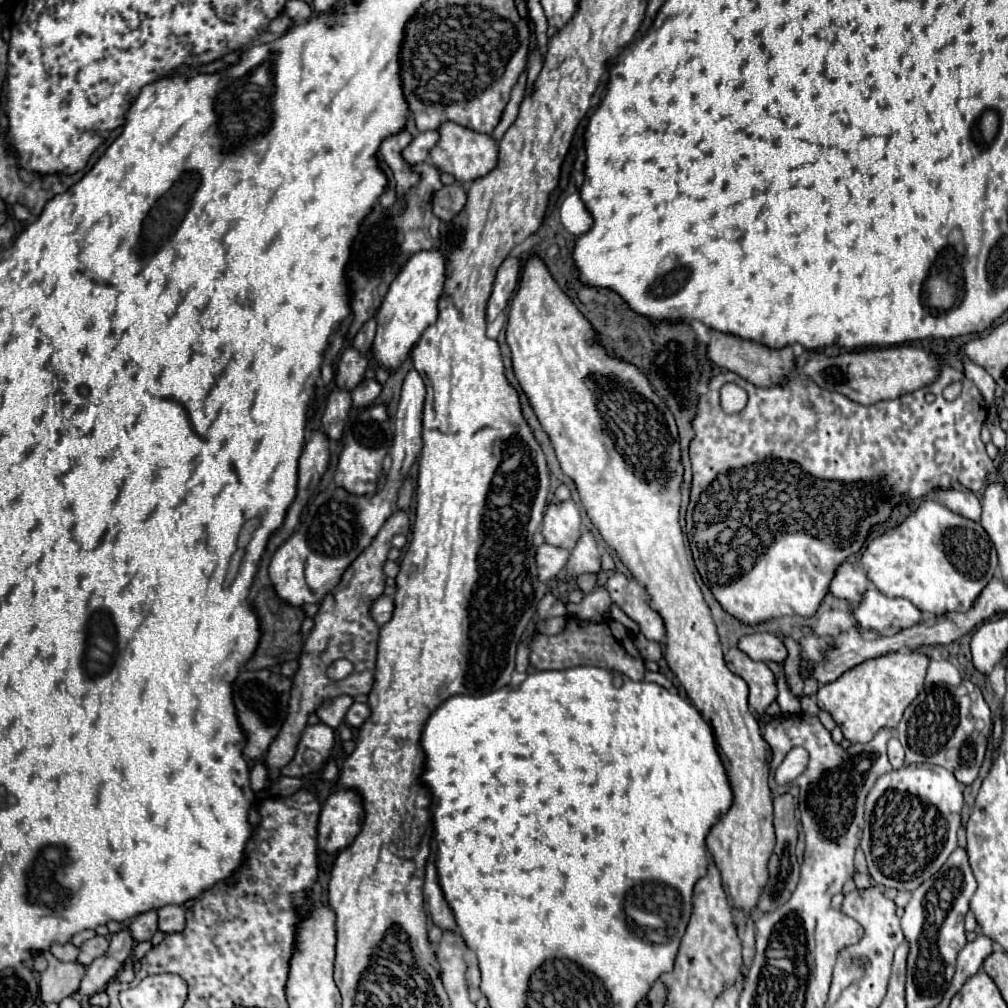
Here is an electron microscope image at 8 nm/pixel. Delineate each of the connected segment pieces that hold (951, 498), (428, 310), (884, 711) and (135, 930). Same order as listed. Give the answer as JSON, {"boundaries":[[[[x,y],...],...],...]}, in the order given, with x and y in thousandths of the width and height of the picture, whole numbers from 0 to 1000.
{"boundaries":[[[[930,485],[930,493],[949,511],[955,511],[963,517],[973,517],[973,497],[963,487],[947,487],[947,485]]],[[[436,247],[416,249],[412,251],[392,279],[386,285],[382,299],[374,309],[374,332],[370,338],[370,354],[376,362],[394,366],[410,342],[416,338],[418,330],[434,318],[434,301],[439,291],[439,283],[443,277],[443,257]]],[[[882,648],[848,664],[842,664],[826,678],[814,680],[809,693],[813,703],[824,707],[834,721],[836,731],[844,737],[862,737],[872,723],[888,723],[896,711],[896,705],[910,691],[916,682],[922,654],[916,648]]],[[[144,904],[136,910],[132,910],[128,924],[134,934],[146,934],[156,924],[156,904]]]]}

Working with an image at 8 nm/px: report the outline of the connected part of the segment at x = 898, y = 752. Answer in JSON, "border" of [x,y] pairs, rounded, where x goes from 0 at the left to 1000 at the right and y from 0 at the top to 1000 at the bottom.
{"border":[[[890,731],[882,733],[882,737],[880,737],[880,749],[882,749],[882,755],[884,755],[886,763],[894,763],[896,761],[898,747],[896,747],[896,741],[894,741],[894,737],[892,737]]]}

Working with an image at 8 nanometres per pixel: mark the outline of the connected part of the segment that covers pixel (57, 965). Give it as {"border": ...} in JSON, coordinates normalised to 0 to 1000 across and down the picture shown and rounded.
{"border":[[[45,943],[43,947],[47,949],[49,959],[41,965],[41,973],[39,973],[41,991],[45,995],[51,995],[51,993],[59,995],[63,989],[76,985],[82,965],[86,963],[86,957],[76,953],[70,953],[70,955],[57,953],[49,943]]]}

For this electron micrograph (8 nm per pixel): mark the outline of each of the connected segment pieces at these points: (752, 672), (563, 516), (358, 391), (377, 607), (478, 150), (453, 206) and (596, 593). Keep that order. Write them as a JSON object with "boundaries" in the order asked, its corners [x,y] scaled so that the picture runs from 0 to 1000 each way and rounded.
{"boundaries":[[[[725,642],[719,648],[721,662],[739,674],[743,680],[743,699],[749,707],[759,707],[763,697],[771,691],[769,682],[769,670],[757,656],[747,656],[739,648],[735,648],[731,642]]],[[[568,495],[543,499],[537,519],[537,531],[541,533],[541,539],[566,547],[574,535],[574,525],[576,513]]],[[[362,376],[362,378],[358,378],[350,388],[348,388],[348,396],[350,396],[350,402],[352,404],[364,404],[364,402],[368,402],[372,396],[374,396],[374,392],[378,390],[378,380],[374,378],[374,376]]],[[[378,590],[370,600],[368,600],[368,612],[370,616],[378,622],[382,620],[390,610],[390,594],[384,590]]],[[[443,122],[436,126],[438,138],[432,144],[432,148],[428,148],[428,160],[439,170],[449,174],[455,182],[467,182],[475,176],[481,176],[483,172],[487,172],[493,166],[493,158],[495,158],[495,140],[491,140],[487,134],[481,132],[473,132],[467,128],[459,128],[457,124],[451,122]]],[[[455,182],[441,184],[430,195],[430,211],[438,219],[449,219],[449,215],[461,205],[461,201],[463,201],[463,193]]],[[[590,582],[586,588],[582,588],[576,594],[576,598],[563,598],[564,610],[586,614],[586,616],[604,614],[604,602],[606,602],[606,592],[600,582]]]]}

